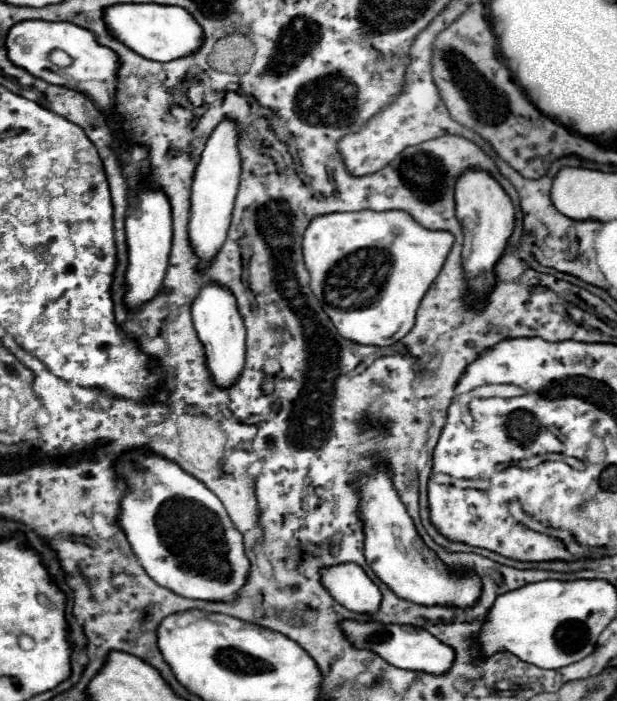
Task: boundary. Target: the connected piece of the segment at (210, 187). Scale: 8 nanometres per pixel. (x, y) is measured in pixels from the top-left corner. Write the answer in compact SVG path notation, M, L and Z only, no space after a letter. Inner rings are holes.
M223 118L219 126L213 130L199 166L195 170L195 180L191 188L191 222L189 222L189 240L195 248L195 254L203 260L203 266L215 256L215 252L223 246L227 238L227 228L231 222L233 200L237 196L239 176L241 176L241 158L237 150L239 130L237 124L229 118Z

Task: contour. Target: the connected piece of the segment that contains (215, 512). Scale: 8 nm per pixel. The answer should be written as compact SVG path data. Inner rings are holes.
M151 452L127 456L133 462L123 462L119 466L119 474L127 480L127 494L121 500L119 526L127 534L127 540L145 568L145 572L163 588L173 590L183 598L207 600L207 602L233 602L237 600L241 588L245 586L251 570L251 562L245 556L243 534L231 522L221 500L197 478L183 472L177 464L163 460Z

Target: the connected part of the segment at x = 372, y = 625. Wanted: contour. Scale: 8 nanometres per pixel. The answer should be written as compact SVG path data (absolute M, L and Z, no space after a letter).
M345 620L343 622L345 636L357 646L357 648L371 648L381 658L385 658L389 664L413 670L413 672L427 672L427 674L447 674L455 662L455 650L441 640L437 640L433 634L429 634L423 628L415 626L401 626L401 624L381 624L381 622L355 622Z

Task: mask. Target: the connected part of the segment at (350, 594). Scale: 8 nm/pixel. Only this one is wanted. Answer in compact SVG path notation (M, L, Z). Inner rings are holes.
M357 564L323 568L323 586L339 604L359 614L377 614L383 600L379 586Z

